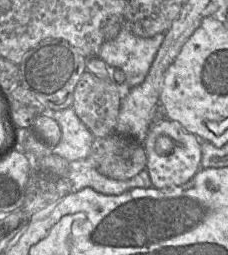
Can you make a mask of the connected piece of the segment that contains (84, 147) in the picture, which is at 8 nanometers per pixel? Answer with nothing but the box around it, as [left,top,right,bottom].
[52,109,94,162]

